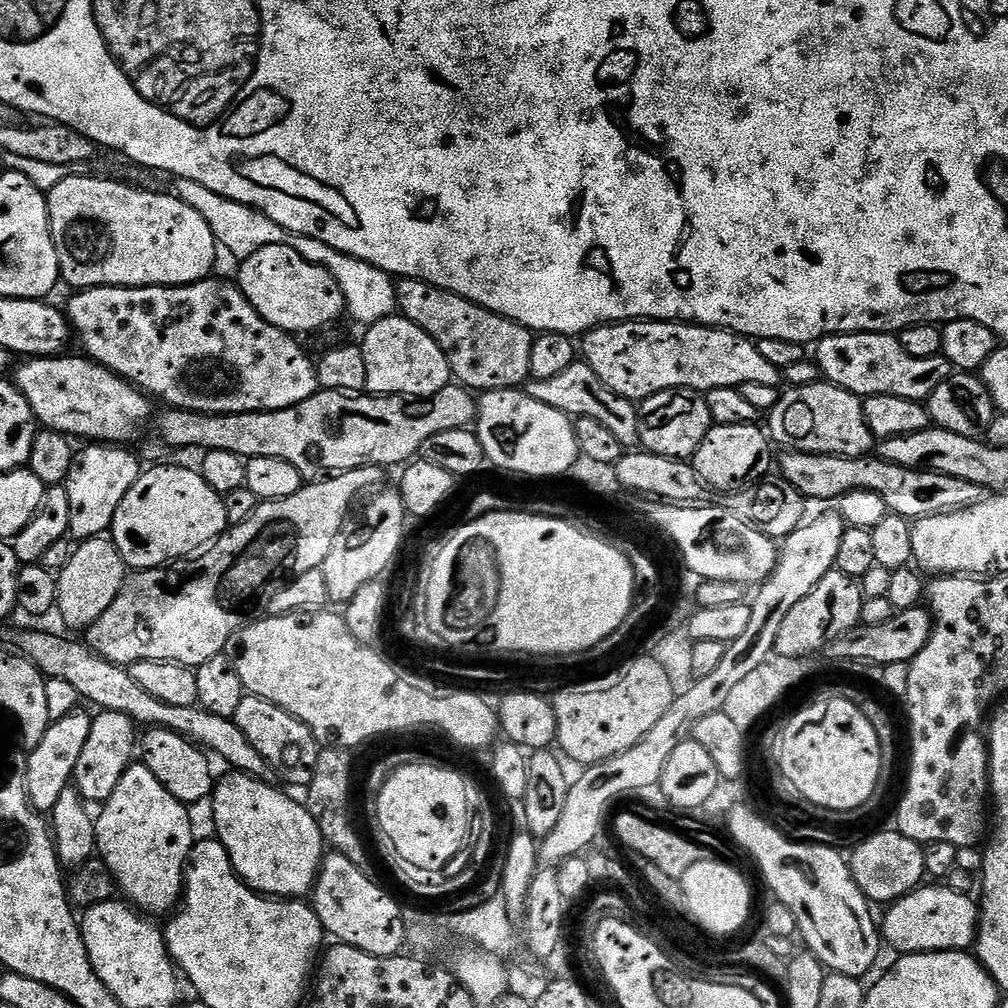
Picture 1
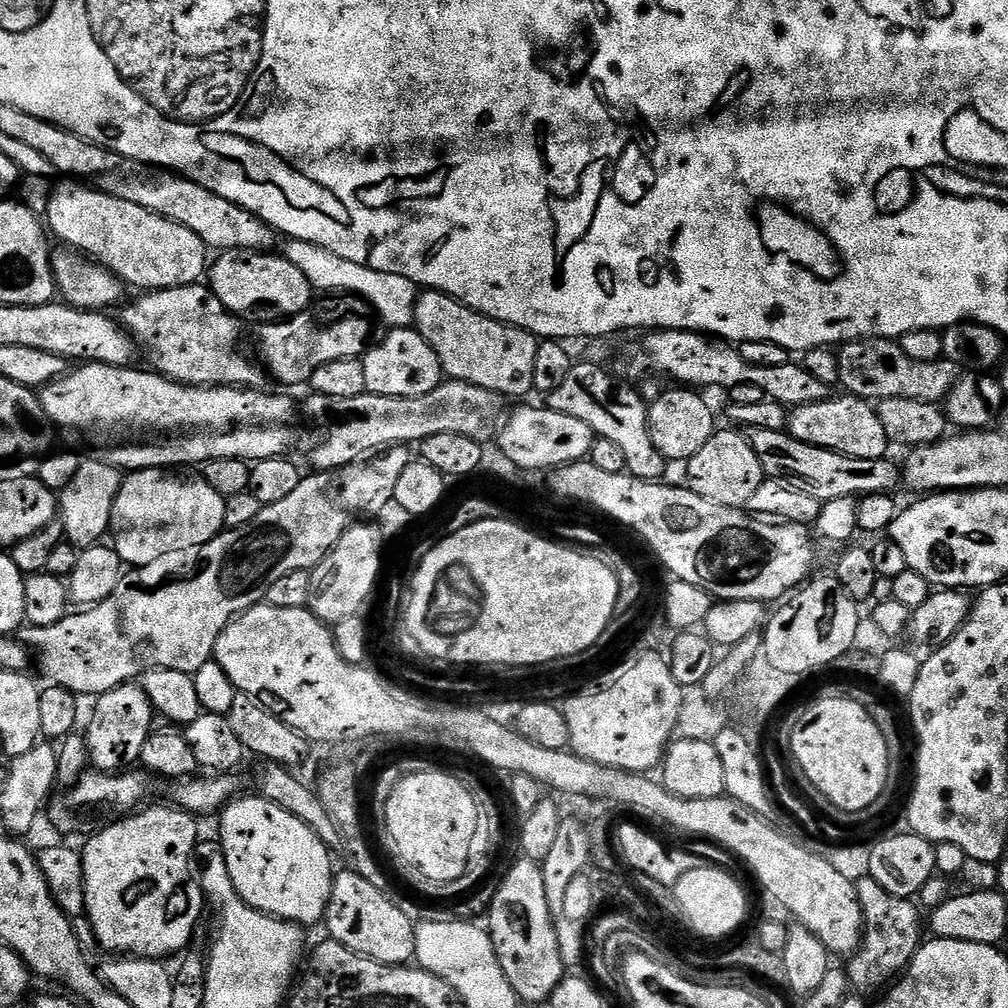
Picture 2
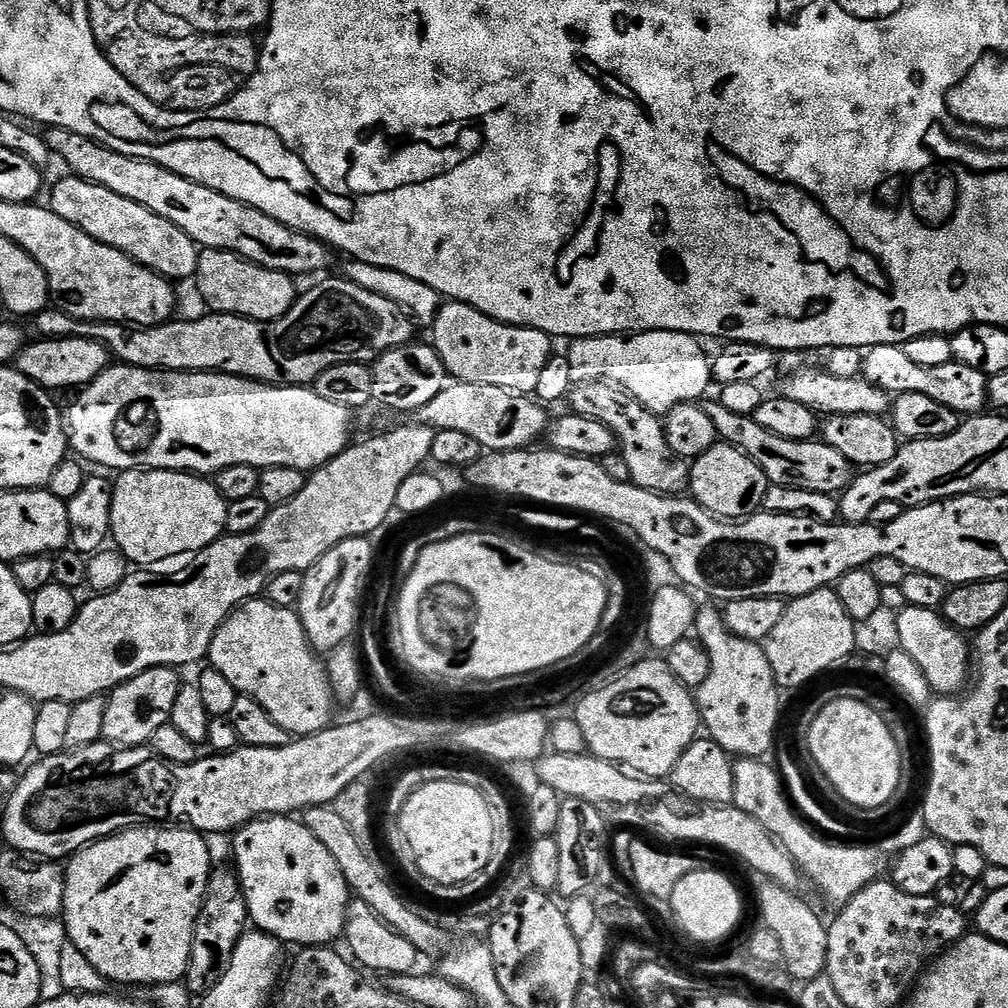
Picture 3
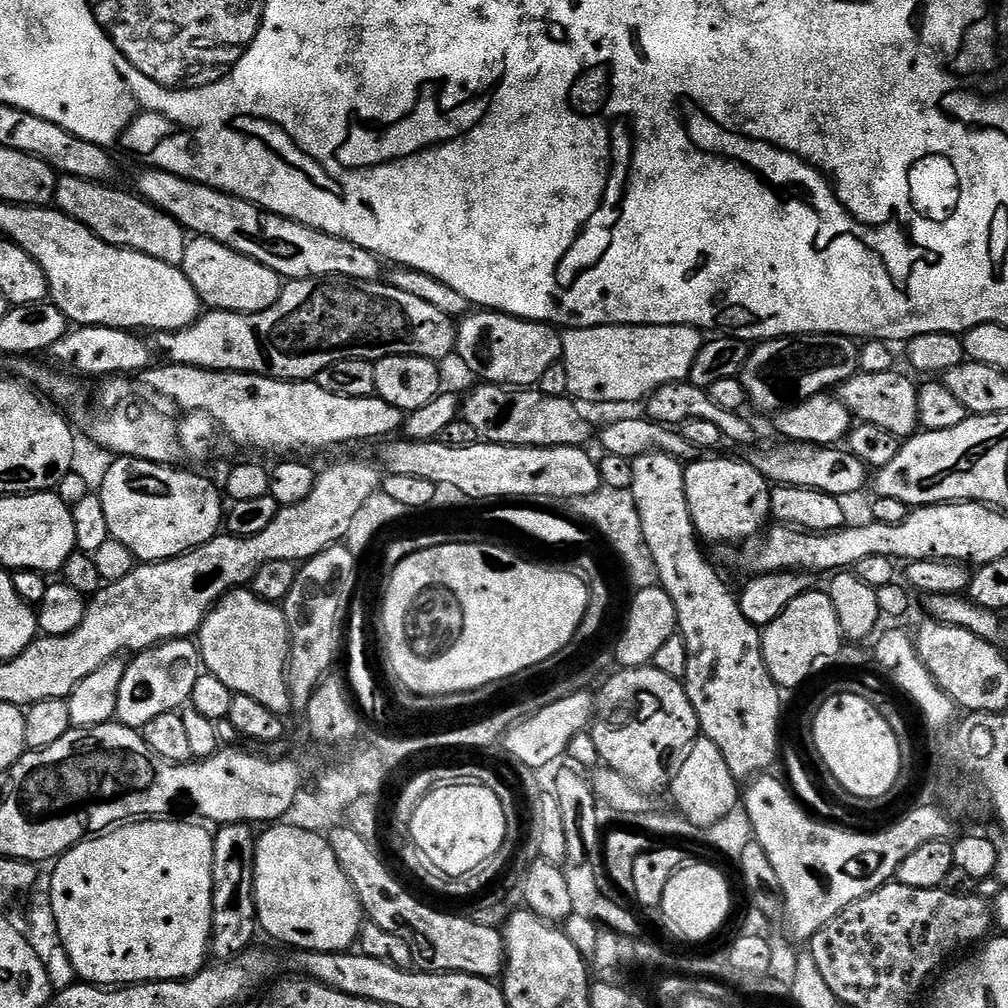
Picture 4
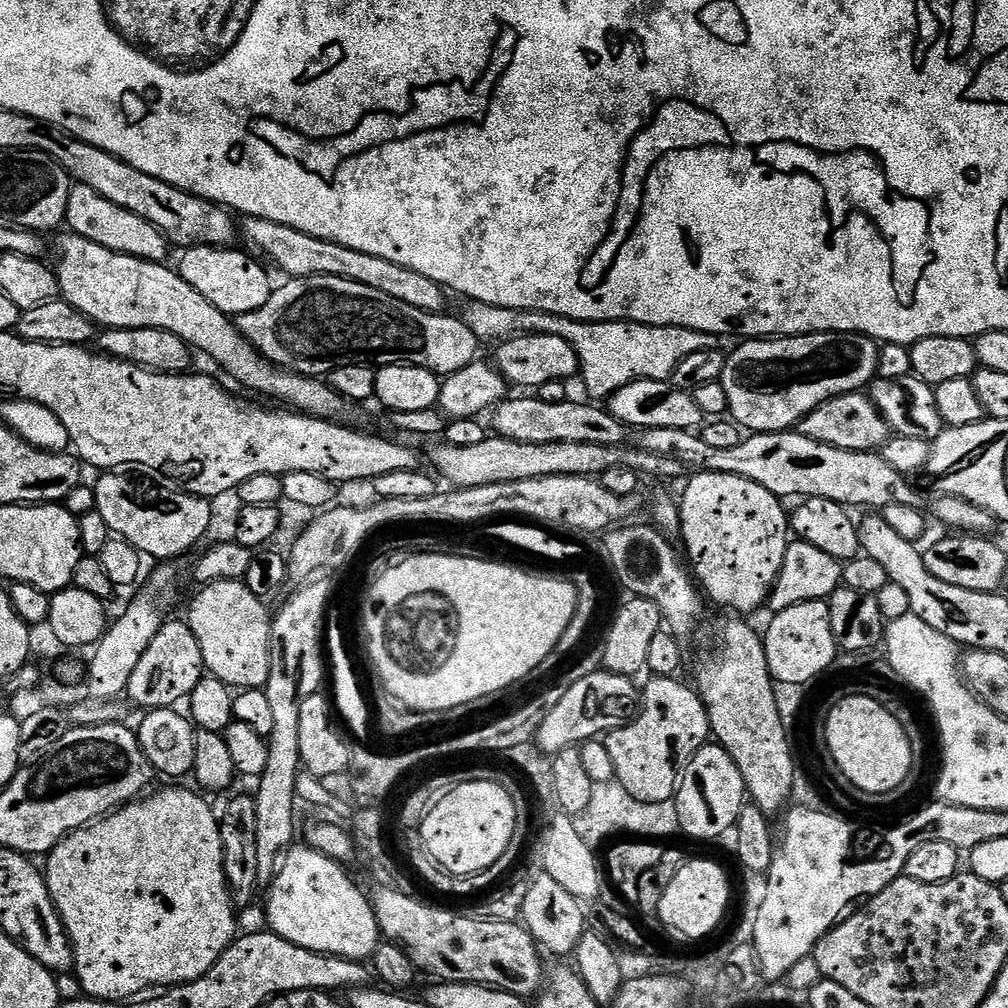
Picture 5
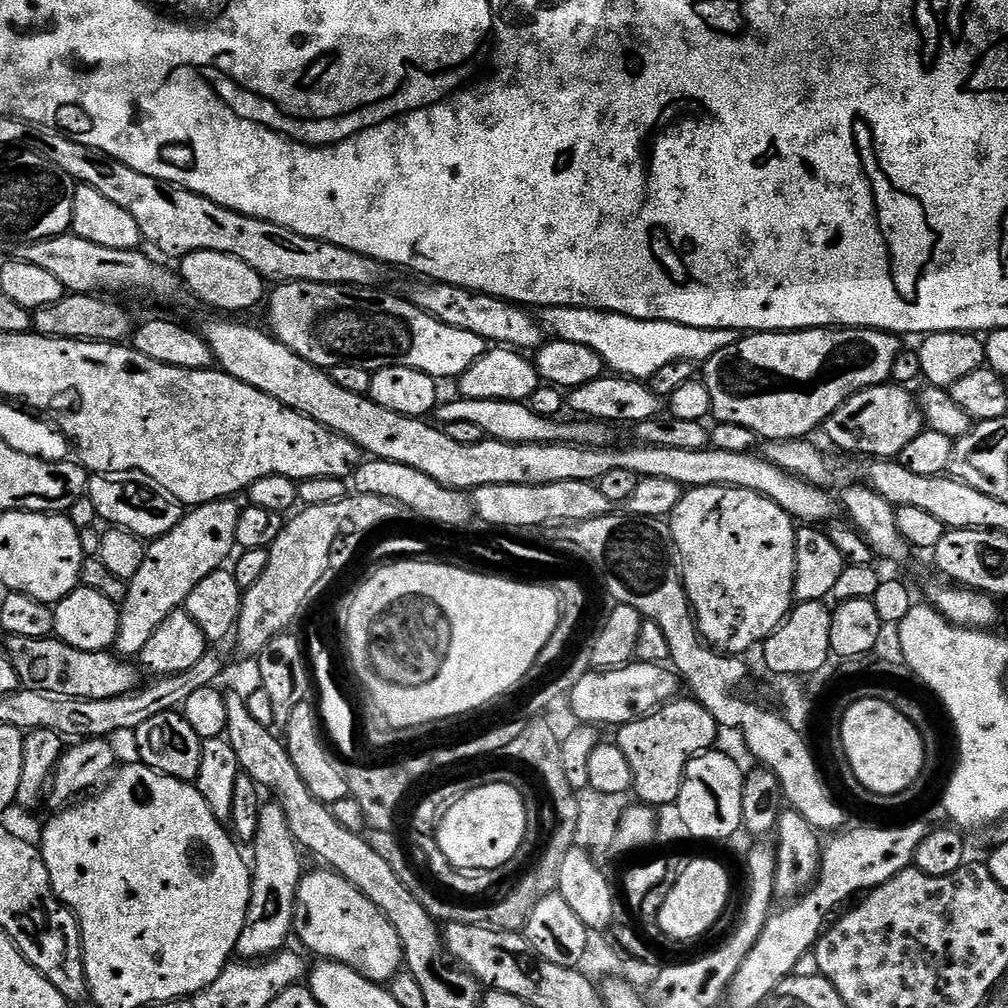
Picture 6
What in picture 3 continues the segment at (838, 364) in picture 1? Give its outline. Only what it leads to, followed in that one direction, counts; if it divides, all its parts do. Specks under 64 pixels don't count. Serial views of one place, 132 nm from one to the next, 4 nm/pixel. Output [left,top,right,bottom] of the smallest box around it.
[860,344,988,418]

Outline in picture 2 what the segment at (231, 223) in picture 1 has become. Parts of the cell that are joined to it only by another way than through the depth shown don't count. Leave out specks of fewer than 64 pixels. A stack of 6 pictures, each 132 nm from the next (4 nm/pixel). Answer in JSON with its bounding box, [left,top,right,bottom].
[282,239,418,329]

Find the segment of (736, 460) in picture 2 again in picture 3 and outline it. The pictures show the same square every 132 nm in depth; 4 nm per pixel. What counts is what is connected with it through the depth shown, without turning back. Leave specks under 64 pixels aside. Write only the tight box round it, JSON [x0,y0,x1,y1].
[690,442,770,520]

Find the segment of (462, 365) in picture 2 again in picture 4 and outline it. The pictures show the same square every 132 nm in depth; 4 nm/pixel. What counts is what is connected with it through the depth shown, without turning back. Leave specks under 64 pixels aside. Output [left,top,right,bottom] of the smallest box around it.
[455,310,564,390]

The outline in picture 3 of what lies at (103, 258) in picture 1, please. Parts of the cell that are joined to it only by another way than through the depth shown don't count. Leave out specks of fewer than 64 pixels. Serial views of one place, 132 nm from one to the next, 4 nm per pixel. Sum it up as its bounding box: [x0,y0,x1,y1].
[50,174,201,282]

